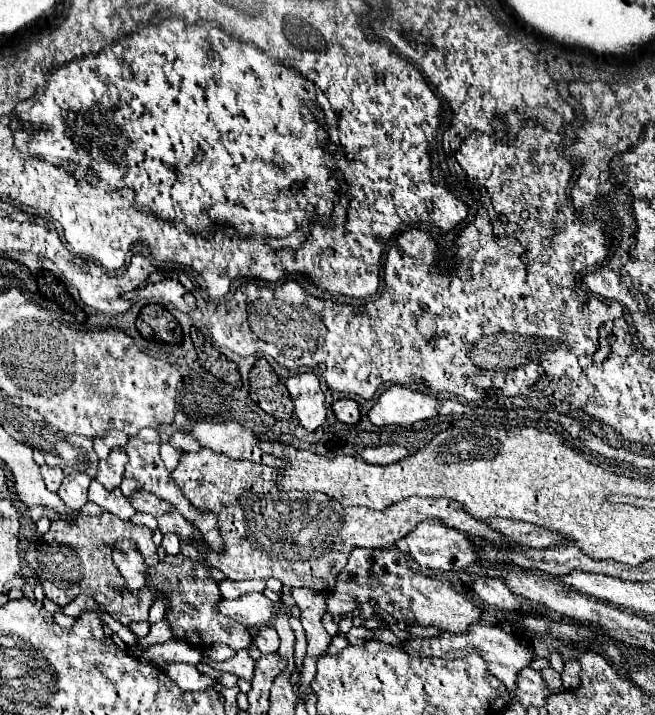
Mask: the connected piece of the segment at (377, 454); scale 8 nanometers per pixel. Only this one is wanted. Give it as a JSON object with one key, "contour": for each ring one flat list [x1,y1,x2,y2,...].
{"contour":[[380,445,380,447,368,447,360,453,360,457,372,465,390,465,400,461,402,457,408,457,408,449,400,445]]}

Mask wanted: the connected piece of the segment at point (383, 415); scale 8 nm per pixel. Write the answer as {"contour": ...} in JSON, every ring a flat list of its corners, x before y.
{"contour":[[394,385,386,389,374,407,368,411,368,419,382,427,382,425,412,425,422,419,430,419,440,415,442,399,434,395,426,395,420,391,412,391,408,387]]}

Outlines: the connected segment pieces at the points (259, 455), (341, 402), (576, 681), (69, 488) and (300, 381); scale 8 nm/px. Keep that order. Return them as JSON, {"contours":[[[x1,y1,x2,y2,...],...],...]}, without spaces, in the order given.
{"contours":[[[196,421,192,427,192,433,202,447,224,453,232,459,250,459,268,467,278,467,278,459,260,449,260,437,256,437,248,427,242,427,238,423,204,421]],[[338,399,338,401,332,405,332,411,334,411,336,419,342,421,342,423,358,423,358,421,360,421,358,403,352,401,352,399]],[[568,661,568,663,564,665,562,681,564,681,564,687,566,687,568,691,574,691,574,689,580,685,580,663,578,663,578,661]],[[68,473,58,489,58,497,76,513,88,501,90,477,84,473]],[[300,373,288,377,286,387,294,401,294,413,306,431,318,429,326,421,326,403,320,389,320,381,314,373]]]}

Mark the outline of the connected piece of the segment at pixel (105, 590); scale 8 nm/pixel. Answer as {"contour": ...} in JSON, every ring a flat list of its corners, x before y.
{"contour":[[104,511,100,517,88,517,84,513,74,515,72,519,56,519,50,523,48,533,44,535,44,553,28,553,32,575,42,583,44,593,58,605,68,605,78,595,88,595,98,599,116,621,130,625,134,621,146,621,148,609,152,607,156,593,152,589,138,589,132,593,126,587,124,577,114,565,114,545,118,539,136,541,136,549,143,556,148,567,159,562,157,547,152,543,152,529,122,521,116,515]]}

